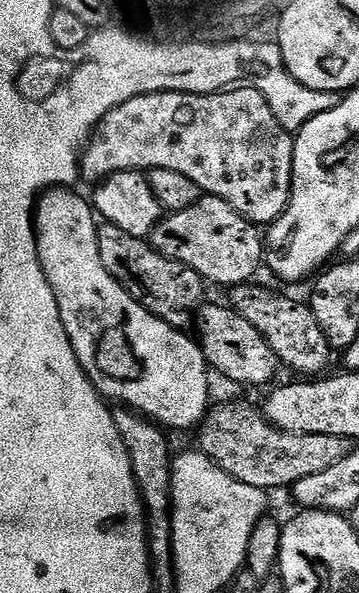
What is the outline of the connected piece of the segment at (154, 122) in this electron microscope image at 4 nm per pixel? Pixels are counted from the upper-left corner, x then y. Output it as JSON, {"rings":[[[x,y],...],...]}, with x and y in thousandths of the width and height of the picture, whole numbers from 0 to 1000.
{"rings":[[[641,147],[610,157],[577,157],[568,153],[552,153],[552,157],[540,157],[540,153],[515,157],[418,157],[337,174],[315,187],[304,187],[304,194],[292,194],[276,202],[273,214],[265,216],[251,238],[242,239],[226,260],[226,298],[234,307],[242,304],[253,305],[251,309],[273,309],[292,304],[295,298],[312,298],[312,295],[337,288],[370,288],[373,285],[418,288],[460,282],[471,288],[496,288],[501,295],[526,295],[526,302],[538,302],[538,309],[549,309],[549,315],[560,315],[568,327],[610,332],[627,342],[638,342],[638,349],[657,352],[688,373],[702,373],[702,376],[724,383],[744,383],[788,361],[794,349],[805,342],[811,304],[816,302],[819,246],[822,239],[813,226],[799,224],[794,214],[783,214],[783,207],[772,207],[760,187],[749,187],[749,174],[738,174],[738,160],[727,160],[702,150]]]}

